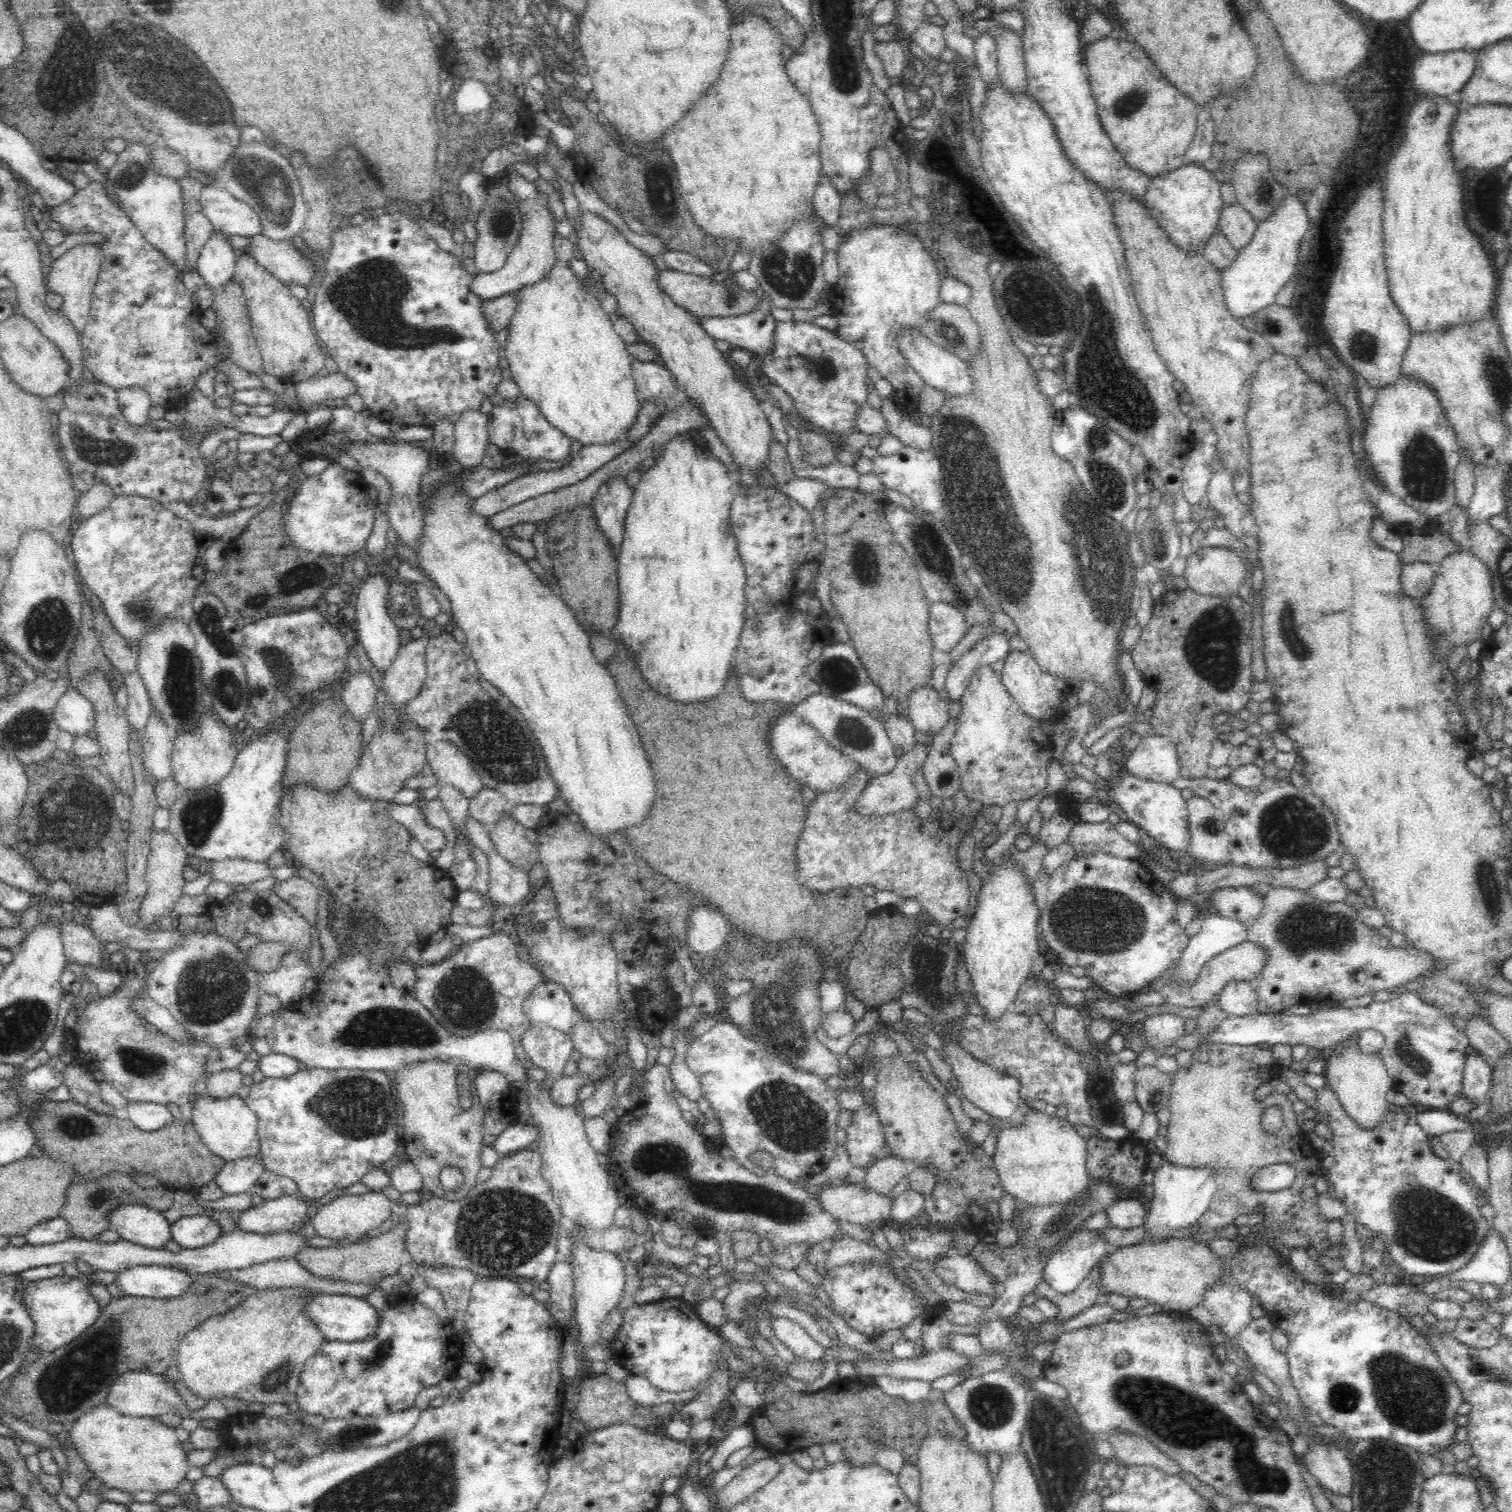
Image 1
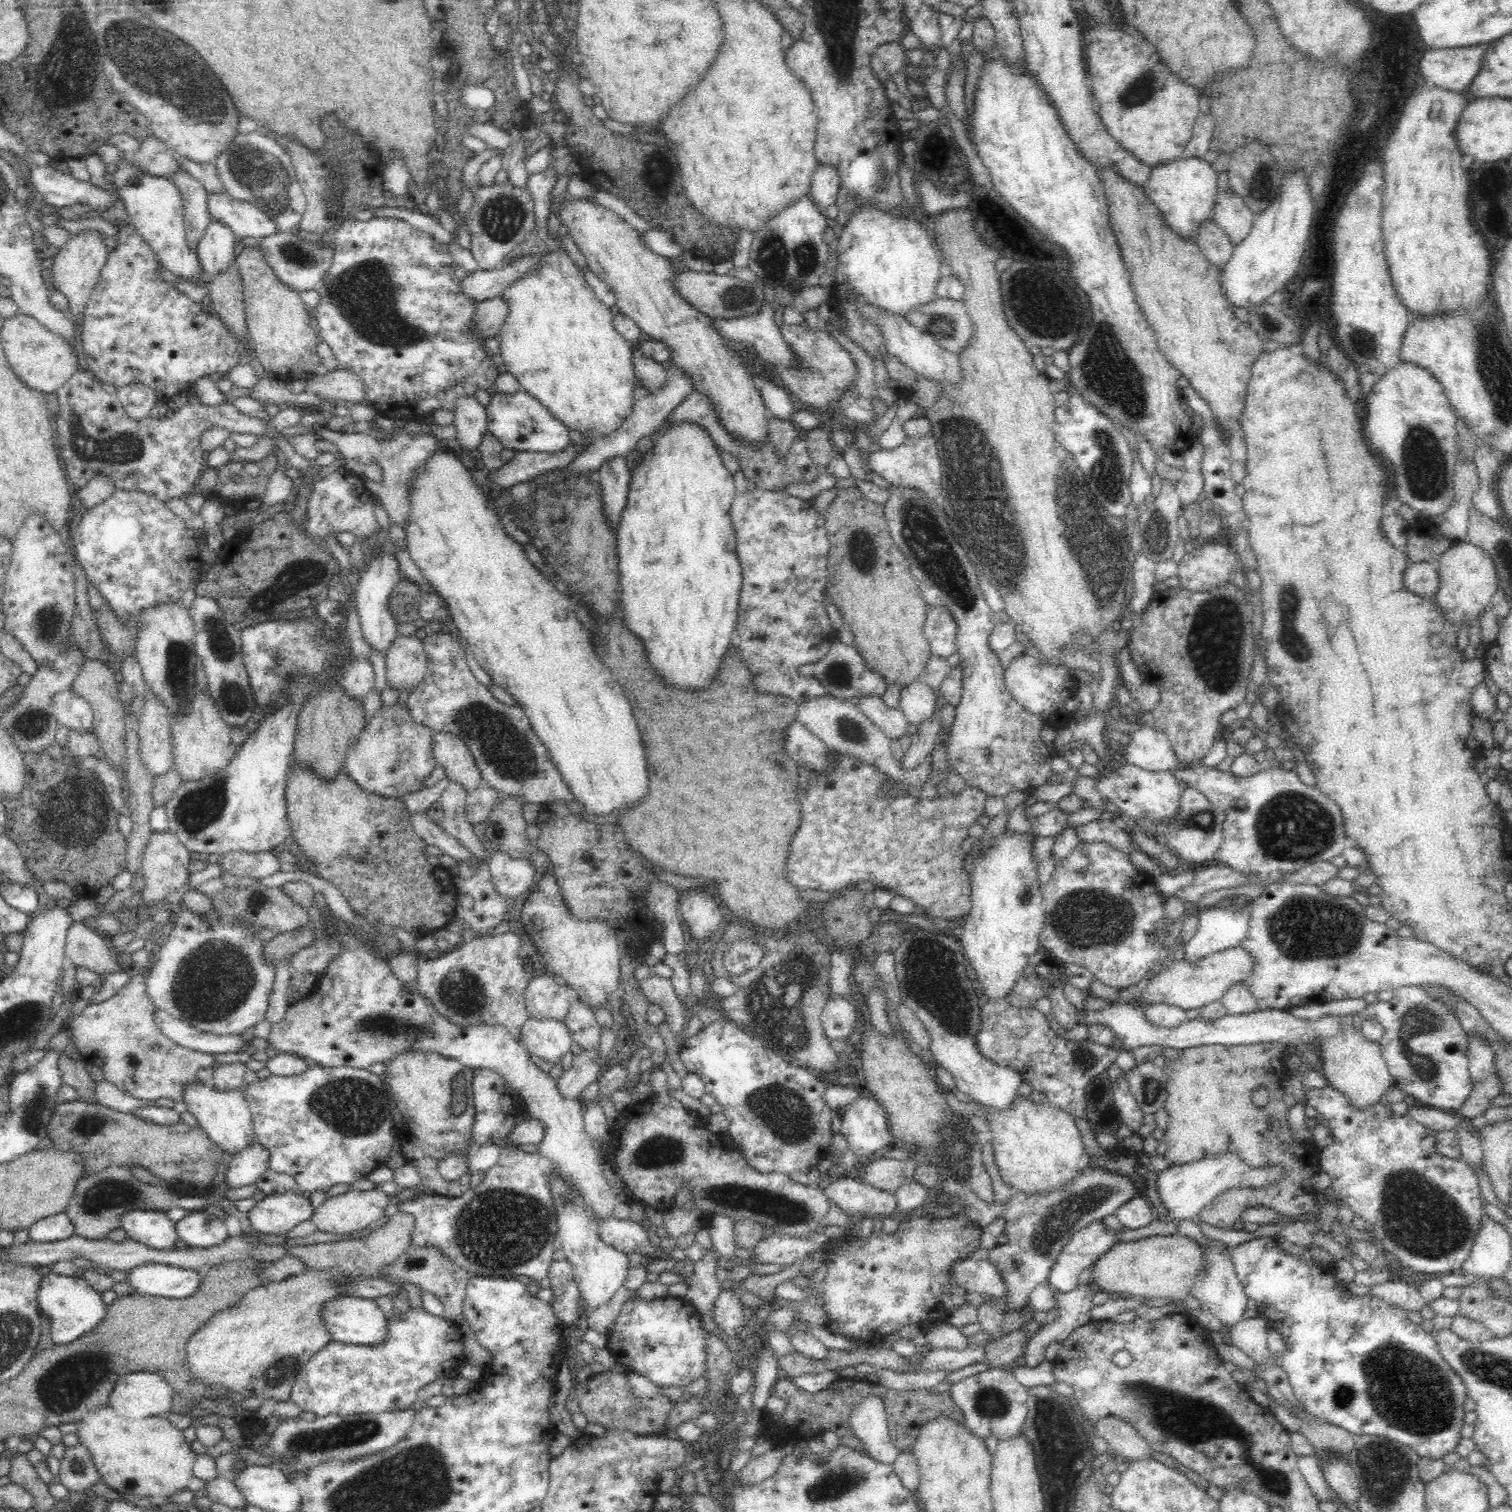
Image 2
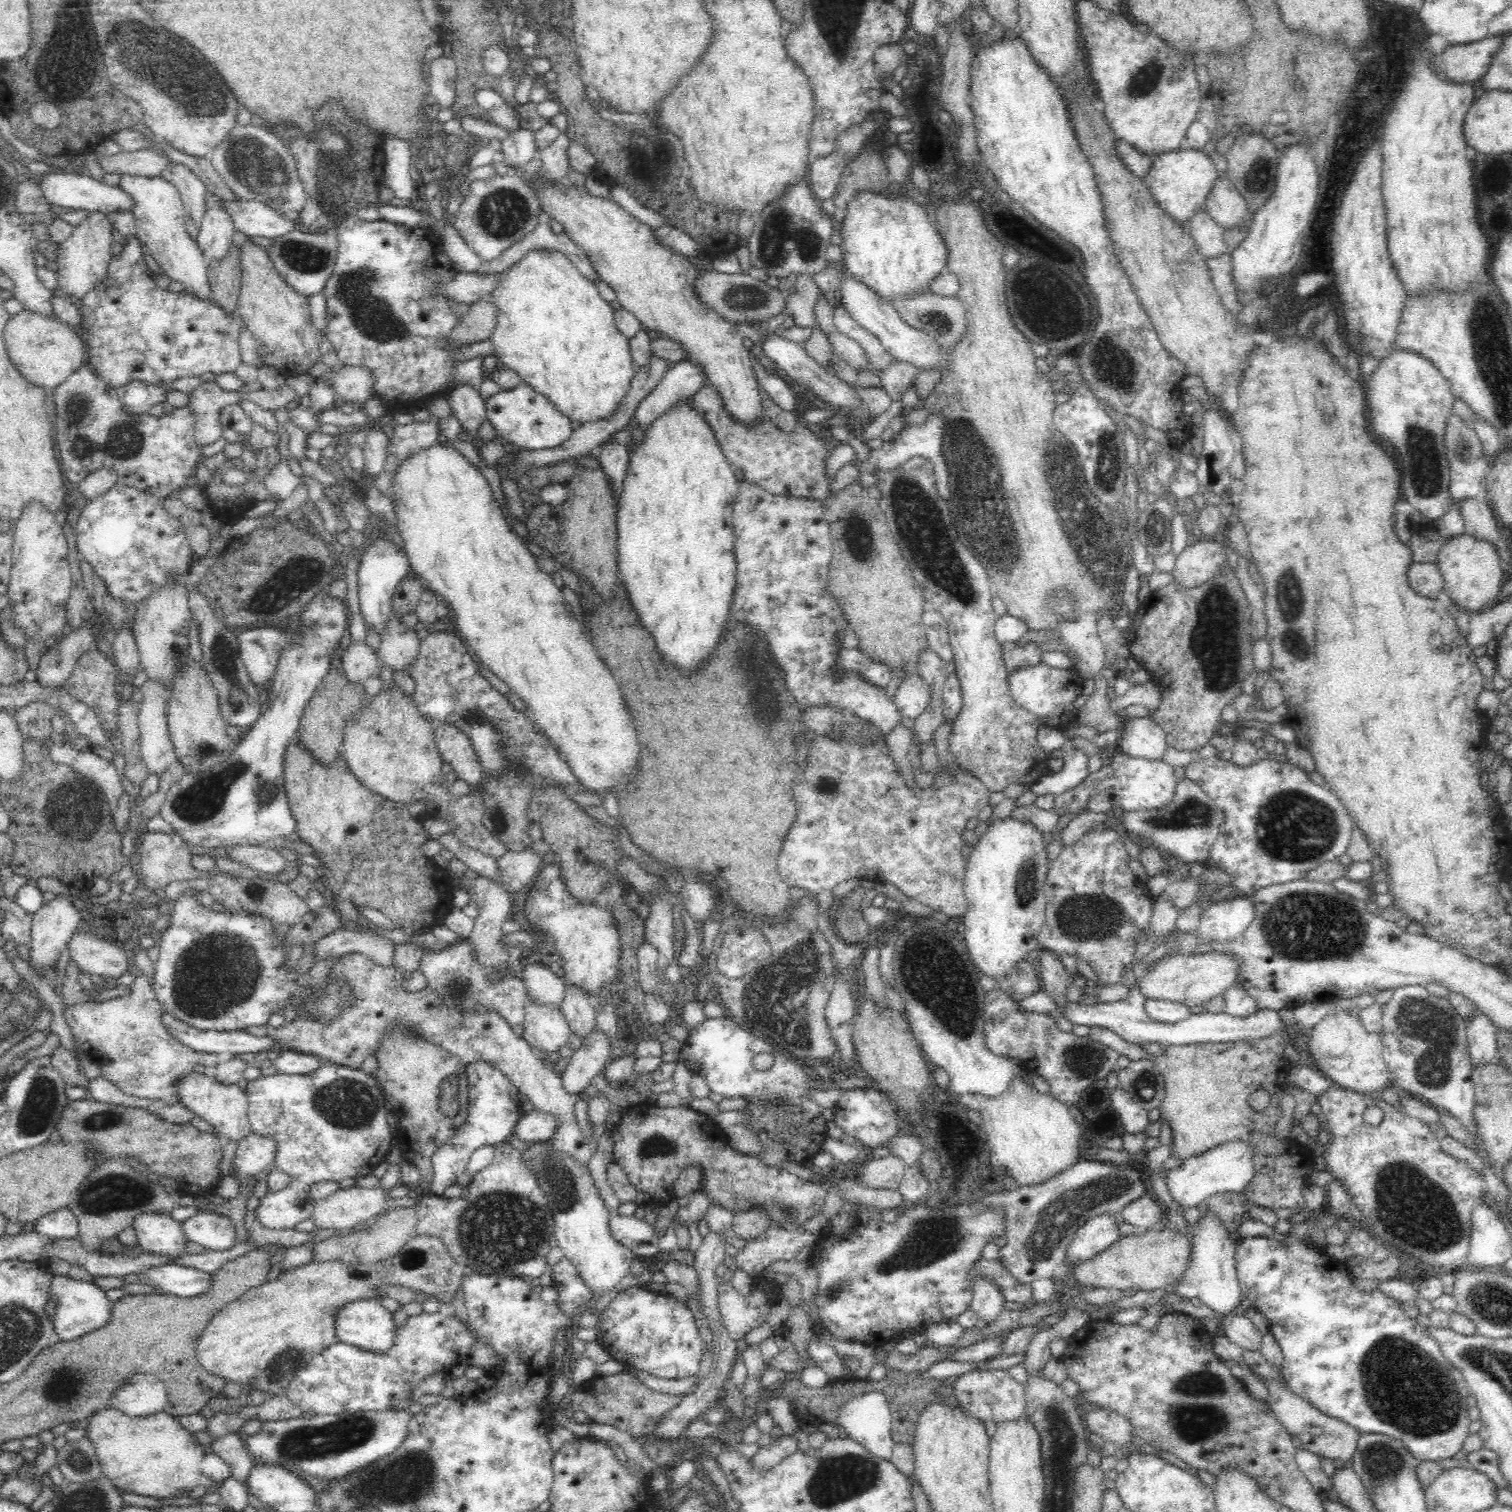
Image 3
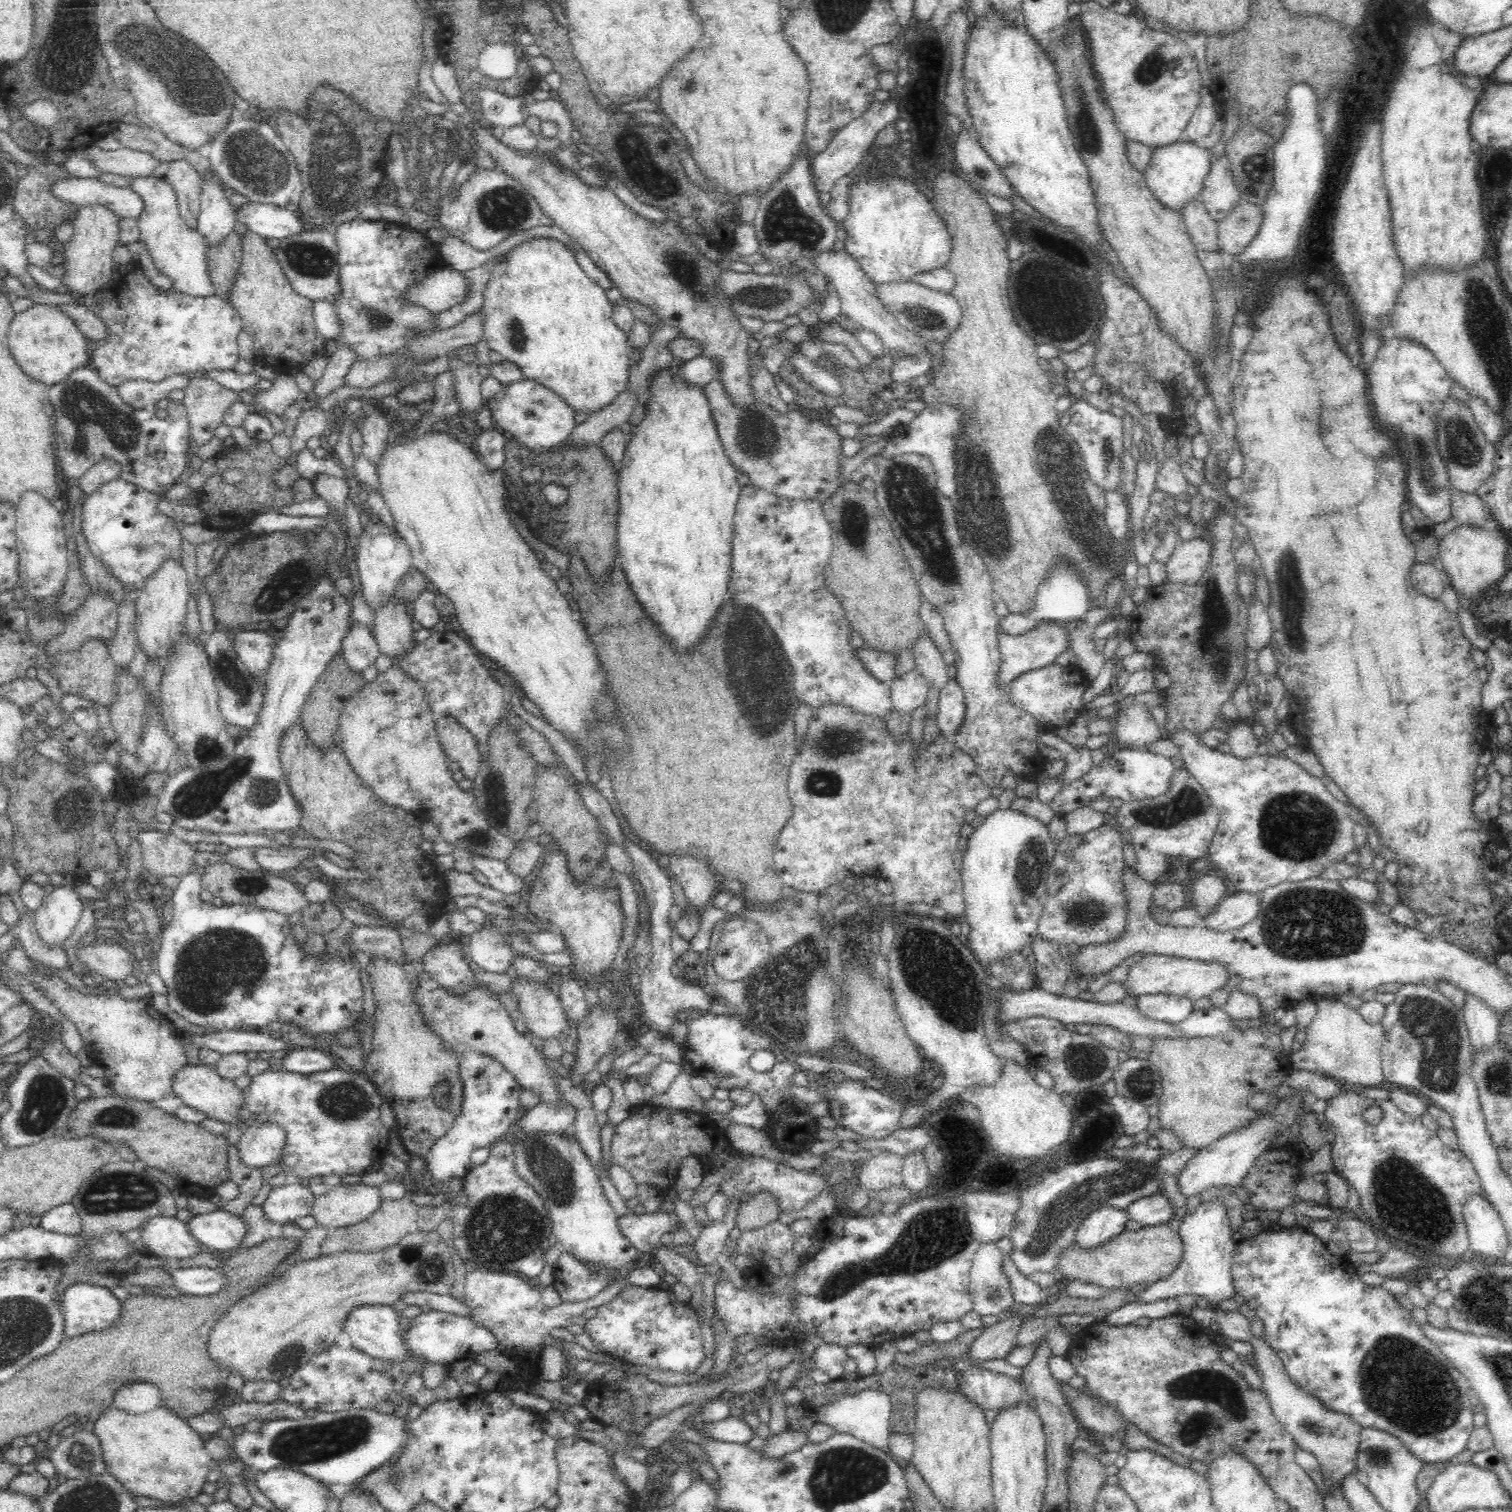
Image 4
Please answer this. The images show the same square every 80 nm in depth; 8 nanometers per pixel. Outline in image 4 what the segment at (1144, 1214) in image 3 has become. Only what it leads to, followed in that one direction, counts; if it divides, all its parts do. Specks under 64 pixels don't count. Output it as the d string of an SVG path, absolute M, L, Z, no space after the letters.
M1157 1193L1135 1200L1125 1208L1125 1211L1128 1220L1138 1222L1141 1227L1151 1227L1171 1224L1175 1207L1168 1197Z

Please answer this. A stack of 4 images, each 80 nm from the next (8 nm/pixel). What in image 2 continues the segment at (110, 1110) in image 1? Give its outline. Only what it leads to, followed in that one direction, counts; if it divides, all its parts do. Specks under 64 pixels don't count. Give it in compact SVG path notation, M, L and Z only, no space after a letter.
M61 1053L58 1062L61 1081L76 1090L78 1100L83 1103L97 1103L95 1102L95 1086L97 1082L86 1071L84 1062L72 1059L63 1053Z

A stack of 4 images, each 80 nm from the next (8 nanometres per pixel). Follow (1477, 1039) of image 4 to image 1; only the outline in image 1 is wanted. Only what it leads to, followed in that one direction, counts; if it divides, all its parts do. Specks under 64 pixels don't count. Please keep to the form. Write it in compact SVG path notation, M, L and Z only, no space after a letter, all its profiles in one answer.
M1472 1047L1468 1048L1464 1070L1462 1072L1462 1094L1470 1099L1472 1108L1484 1104L1492 1082L1493 1067L1489 1059Z

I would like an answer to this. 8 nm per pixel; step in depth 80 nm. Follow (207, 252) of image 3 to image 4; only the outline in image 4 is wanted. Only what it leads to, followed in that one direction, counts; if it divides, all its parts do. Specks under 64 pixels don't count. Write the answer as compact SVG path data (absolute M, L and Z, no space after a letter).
M214 171L211 174L201 186L201 210L197 218L197 231L202 234L208 248L221 245L236 224L235 208L224 194L222 180Z

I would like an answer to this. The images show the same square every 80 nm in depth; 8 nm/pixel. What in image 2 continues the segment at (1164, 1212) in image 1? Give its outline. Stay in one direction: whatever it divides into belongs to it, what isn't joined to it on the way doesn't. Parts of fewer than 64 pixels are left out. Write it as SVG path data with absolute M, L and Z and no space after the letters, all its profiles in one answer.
M1236 1153L1214 1155L1188 1164L1170 1165L1157 1174L1155 1181L1155 1189L1167 1211L1166 1215L1156 1216L1164 1222L1174 1224L1181 1220L1196 1220L1203 1208L1214 1203L1221 1193L1232 1189L1232 1186L1254 1189L1267 1187L1270 1182L1274 1182L1272 1170L1250 1170L1246 1167L1247 1164Z

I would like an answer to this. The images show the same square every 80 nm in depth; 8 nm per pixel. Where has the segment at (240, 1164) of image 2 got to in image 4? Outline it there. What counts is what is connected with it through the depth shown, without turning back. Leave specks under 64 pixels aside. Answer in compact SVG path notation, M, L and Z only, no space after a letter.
M276 1123L252 1124L242 1133L236 1147L242 1164L262 1169L279 1161L284 1131Z

